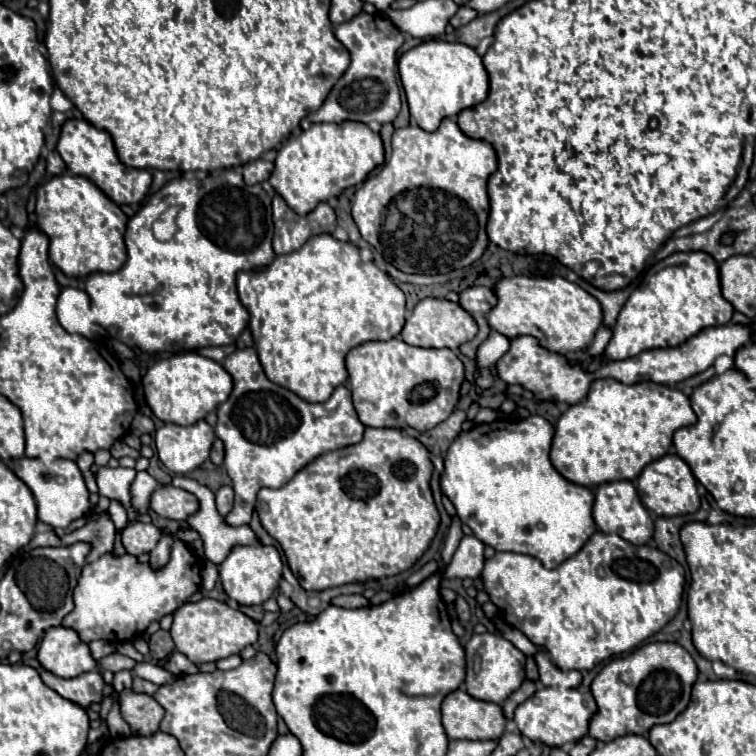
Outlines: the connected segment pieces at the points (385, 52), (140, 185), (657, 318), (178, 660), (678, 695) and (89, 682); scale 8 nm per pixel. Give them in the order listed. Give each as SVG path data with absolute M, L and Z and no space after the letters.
M358 14L350 22L336 28L336 38L350 52L350 66L344 76L334 84L332 92L324 104L308 116L310 122L392 122L400 114L400 90L396 84L398 68L398 48L404 42L404 34L394 26L394 22L382 14Z
M70 118L70 120L64 122L62 134L60 134L60 140L58 140L58 154L62 156L62 160L66 162L66 166L72 174L88 176L88 180L92 180L116 204L140 202L144 198L144 194L148 192L148 188L150 188L152 174L144 172L144 170L124 166L116 156L114 142L112 142L110 134L106 134L104 130L94 128L86 120Z
M674 252L668 258L654 264L642 282L632 290L630 298L626 300L624 308L618 314L618 320L612 328L612 338L602 354L604 360L626 360L632 356L638 356L644 350L650 348L666 348L666 346L678 346L690 336L698 334L702 328L708 326L720 326L728 324L732 320L734 308L730 302L724 300L720 290L720 270L718 262L712 260L706 252Z
M174 652L174 654L166 660L166 670L172 672L174 676L178 676L178 674L196 674L196 672L198 672L196 664L190 662L190 660L188 660L184 654L180 654L180 652Z
M650 642L608 662L590 686L598 710L590 720L588 734L610 742L624 734L648 734L652 726L672 722L688 706L696 676L698 668L692 656L674 642Z
M40 670L40 678L46 686L50 686L52 690L56 690L60 696L88 708L92 702L100 702L102 700L102 676L94 670L94 672L86 672L80 674L76 678L60 678L54 676L50 670Z

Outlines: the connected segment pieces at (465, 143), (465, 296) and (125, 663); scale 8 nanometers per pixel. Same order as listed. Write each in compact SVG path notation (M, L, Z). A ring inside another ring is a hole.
M444 118L440 128L436 132L426 132L416 124L410 124L406 128L398 128L392 134L392 156L390 162L384 164L384 168L376 174L370 176L358 190L356 190L356 198L352 202L352 218L362 234L362 238L374 246L376 252L380 252L384 256L386 262L390 262L392 266L396 266L402 272L410 272L410 274L448 274L450 270L456 268L464 268L470 266L474 260L478 260L486 246L488 246L488 236L486 236L486 222L488 222L488 214L490 214L490 202L488 202L488 194L486 194L486 180L488 176L496 170L496 152L492 148L492 144L484 142L484 140L474 140L468 138L458 124L452 118Z
M472 286L472 288L466 288L458 294L458 304L470 314L476 314L476 312L486 314L496 304L496 296L490 288Z
M118 652L106 656L102 662L98 662L104 670L112 670L112 672L120 672L120 670L132 670L136 666L136 660L128 658L128 656L122 656Z

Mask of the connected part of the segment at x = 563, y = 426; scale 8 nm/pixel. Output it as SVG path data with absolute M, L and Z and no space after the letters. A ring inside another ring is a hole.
M598 378L590 384L586 400L572 404L556 424L552 440L550 460L552 466L570 482L594 488L612 480L634 480L652 460L664 456L672 446L672 436L684 426L696 424L696 414L690 408L690 400L676 388L668 388L656 382L622 384L614 378Z

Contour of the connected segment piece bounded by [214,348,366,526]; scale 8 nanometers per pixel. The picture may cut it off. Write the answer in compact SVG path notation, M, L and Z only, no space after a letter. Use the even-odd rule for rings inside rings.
M254 348L232 352L224 360L224 368L234 380L234 390L228 400L218 406L214 430L224 442L224 466L236 492L234 508L226 520L232 526L240 526L250 522L260 488L280 488L316 456L358 444L366 426L358 420L346 384L338 386L326 402L310 404L294 392L270 382L264 376Z

